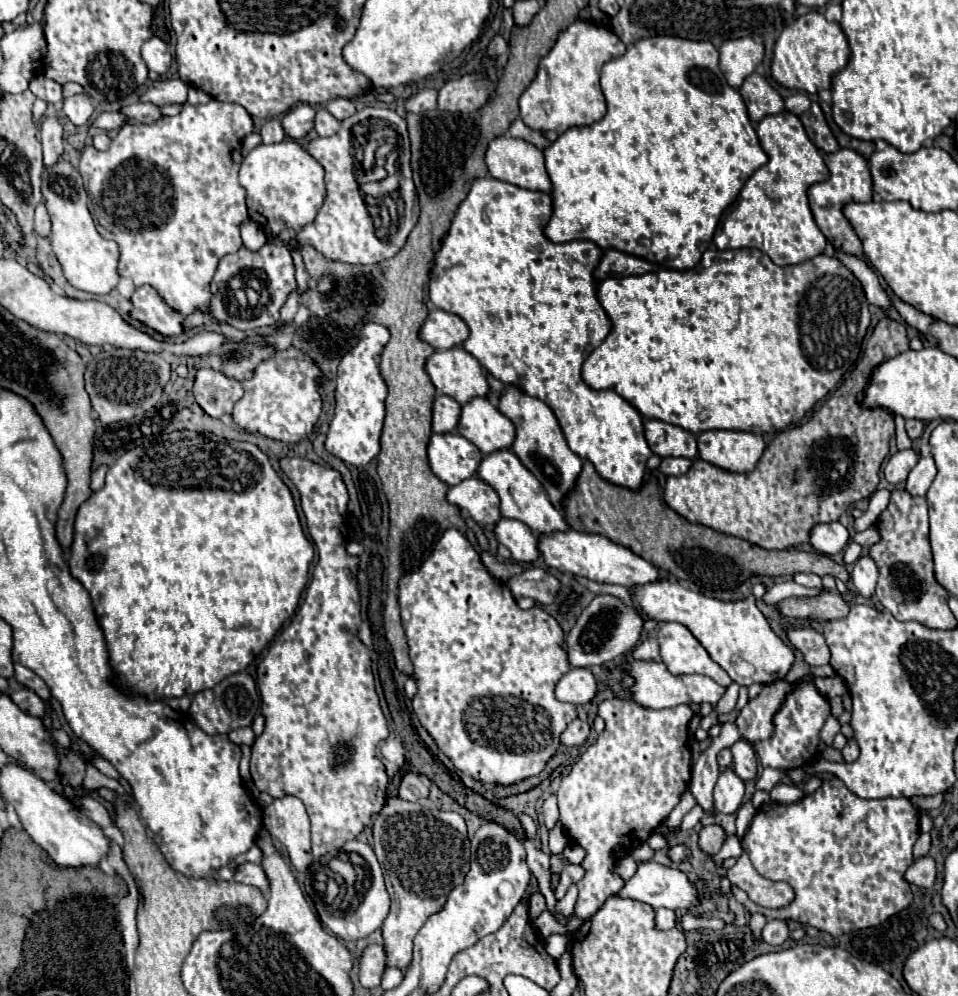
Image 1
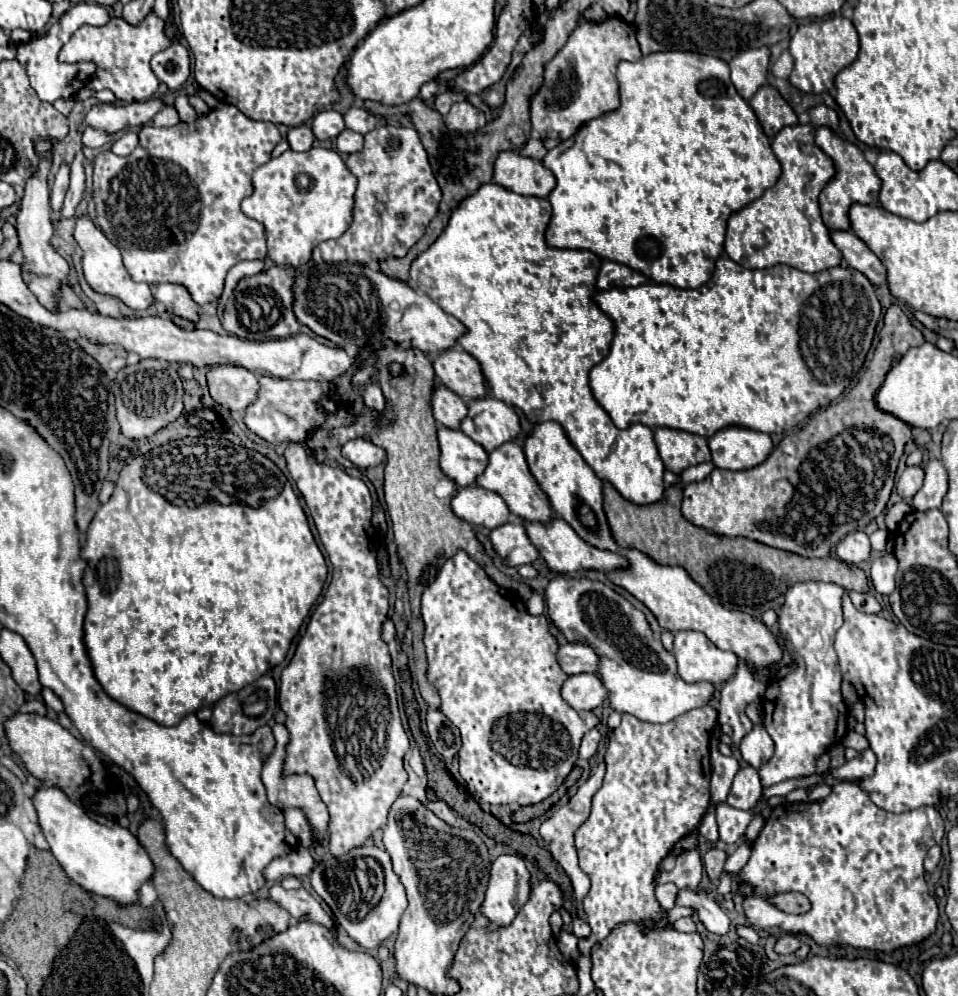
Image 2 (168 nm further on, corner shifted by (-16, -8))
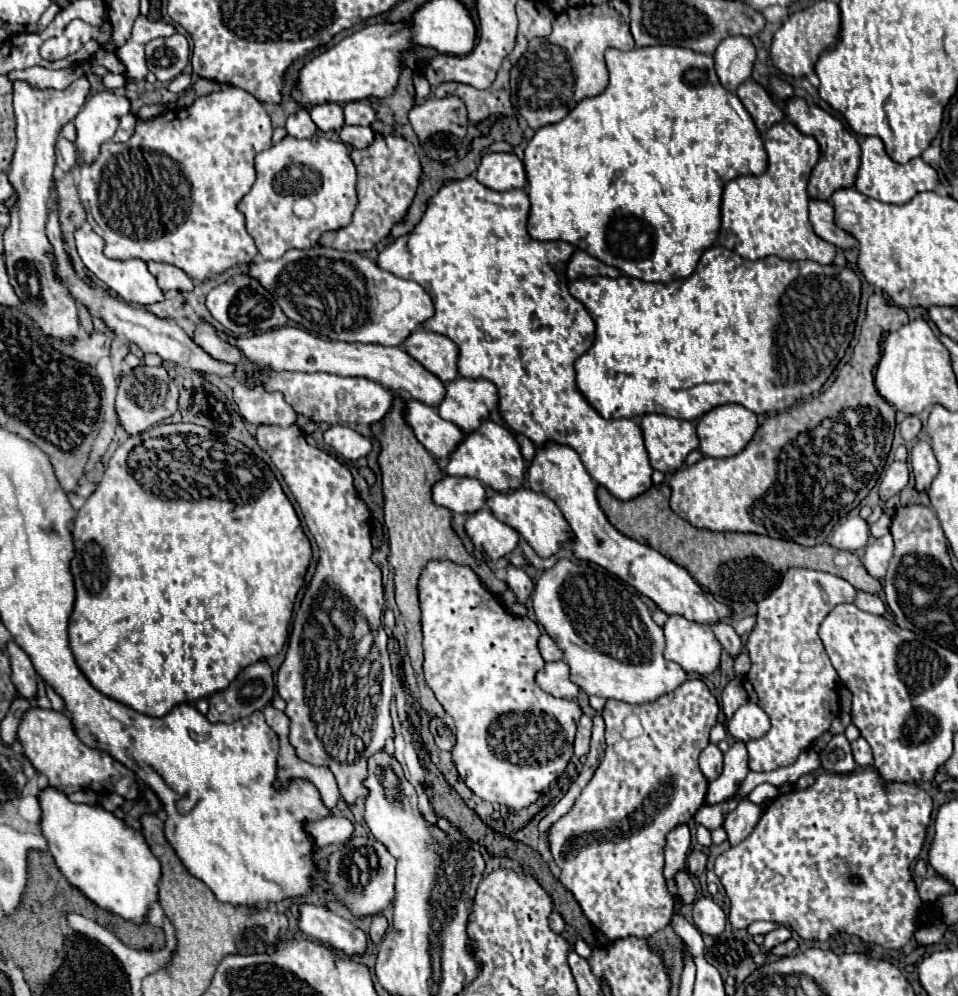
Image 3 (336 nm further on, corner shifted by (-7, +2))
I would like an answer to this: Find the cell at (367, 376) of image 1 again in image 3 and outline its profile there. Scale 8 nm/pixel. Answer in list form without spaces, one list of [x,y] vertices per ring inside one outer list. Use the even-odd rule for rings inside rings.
[[[331,425],[323,433],[323,441],[341,457],[349,461],[357,461],[359,457],[365,457],[371,451],[371,441],[359,433],[353,433],[349,427],[337,427]]]

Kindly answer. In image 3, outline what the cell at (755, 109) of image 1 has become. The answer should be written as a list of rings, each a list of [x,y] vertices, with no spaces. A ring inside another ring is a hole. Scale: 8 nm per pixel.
[[[753,79],[745,81],[743,85],[739,85],[737,97],[741,99],[745,109],[753,117],[753,121],[755,121],[755,125],[757,125],[761,135],[765,135],[767,129],[771,129],[771,125],[775,125],[775,123],[785,119],[783,111],[773,103],[769,93],[759,83],[755,83]]]

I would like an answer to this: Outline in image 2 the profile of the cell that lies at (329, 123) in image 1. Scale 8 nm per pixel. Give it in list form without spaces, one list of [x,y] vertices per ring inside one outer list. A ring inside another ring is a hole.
[[[344,129],[338,137],[336,137],[336,147],[340,153],[356,153],[360,151],[364,145],[364,139],[360,133],[354,133],[350,129]]]

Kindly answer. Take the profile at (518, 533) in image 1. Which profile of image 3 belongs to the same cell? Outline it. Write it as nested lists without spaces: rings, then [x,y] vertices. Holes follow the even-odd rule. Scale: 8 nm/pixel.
[[[487,507],[467,517],[465,533],[477,549],[483,549],[489,555],[489,559],[505,557],[519,541],[519,533],[509,525],[503,525],[503,521],[499,521]]]

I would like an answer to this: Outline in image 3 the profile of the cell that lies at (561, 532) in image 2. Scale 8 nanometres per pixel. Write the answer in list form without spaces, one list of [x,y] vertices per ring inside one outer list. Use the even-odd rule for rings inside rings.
[[[521,487],[511,493],[499,493],[487,489],[487,507],[499,521],[513,527],[541,557],[549,557],[557,553],[561,549],[561,543],[569,541],[571,537],[571,529],[567,527],[567,521],[563,519],[557,505],[551,499],[547,499],[543,493],[535,493],[527,487]]]

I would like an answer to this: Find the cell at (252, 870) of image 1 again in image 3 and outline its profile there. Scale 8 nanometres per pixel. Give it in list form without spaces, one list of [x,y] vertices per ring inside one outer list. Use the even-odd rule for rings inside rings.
[[[301,903],[299,911],[301,911],[299,927],[307,937],[319,939],[347,957],[365,955],[369,939],[351,921],[331,913],[321,905]]]

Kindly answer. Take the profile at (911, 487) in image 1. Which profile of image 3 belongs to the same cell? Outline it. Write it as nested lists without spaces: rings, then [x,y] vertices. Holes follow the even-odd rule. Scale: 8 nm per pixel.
[[[917,441],[911,449],[911,467],[915,475],[915,487],[927,489],[939,471],[939,463],[927,441]]]

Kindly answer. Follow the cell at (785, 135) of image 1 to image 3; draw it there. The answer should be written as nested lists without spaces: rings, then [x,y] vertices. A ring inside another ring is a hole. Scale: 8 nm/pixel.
[[[789,121],[775,123],[763,141],[769,155],[767,171],[761,175],[739,175],[723,191],[719,243],[749,261],[777,255],[791,261],[811,259],[821,265],[831,265],[837,249],[817,237],[807,219],[807,179],[819,159],[819,143],[797,131]]]

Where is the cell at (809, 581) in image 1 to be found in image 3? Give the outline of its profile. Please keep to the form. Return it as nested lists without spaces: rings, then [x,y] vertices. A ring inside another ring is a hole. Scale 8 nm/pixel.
[[[789,569],[781,581],[781,585],[763,601],[757,603],[755,613],[755,627],[749,633],[747,639],[747,653],[751,657],[751,671],[743,679],[745,689],[753,689],[753,697],[757,699],[757,705],[769,715],[771,729],[747,743],[749,751],[749,769],[751,771],[773,771],[779,767],[785,767],[793,763],[801,751],[809,749],[811,743],[825,731],[829,731],[831,721],[839,713],[839,699],[837,699],[837,671],[833,669],[825,647],[817,635],[821,621],[827,617],[827,613],[841,603],[853,603],[857,595],[857,589],[831,573],[821,573],[815,569]]]

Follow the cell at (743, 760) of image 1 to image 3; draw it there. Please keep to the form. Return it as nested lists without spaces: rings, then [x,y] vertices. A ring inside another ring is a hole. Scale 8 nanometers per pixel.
[[[745,703],[727,721],[727,731],[737,741],[747,743],[751,739],[763,737],[769,731],[769,717],[767,717],[767,713],[759,705]]]

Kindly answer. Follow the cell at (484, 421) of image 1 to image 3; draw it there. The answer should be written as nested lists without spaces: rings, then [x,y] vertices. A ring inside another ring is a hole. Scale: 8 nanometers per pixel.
[[[457,377],[445,385],[445,397],[439,403],[437,411],[439,417],[445,421],[455,423],[463,433],[471,433],[471,429],[479,427],[479,421],[487,419],[491,411],[497,409],[497,389],[491,385],[491,381],[483,379],[467,379],[467,377]]]

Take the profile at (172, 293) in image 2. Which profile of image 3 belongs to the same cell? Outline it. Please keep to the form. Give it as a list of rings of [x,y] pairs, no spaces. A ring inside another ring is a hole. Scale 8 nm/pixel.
[[[149,261],[147,265],[149,265],[149,271],[157,277],[161,289],[165,289],[165,291],[171,291],[171,289],[193,291],[193,281],[183,269],[169,265],[169,263],[157,263],[157,261]]]

